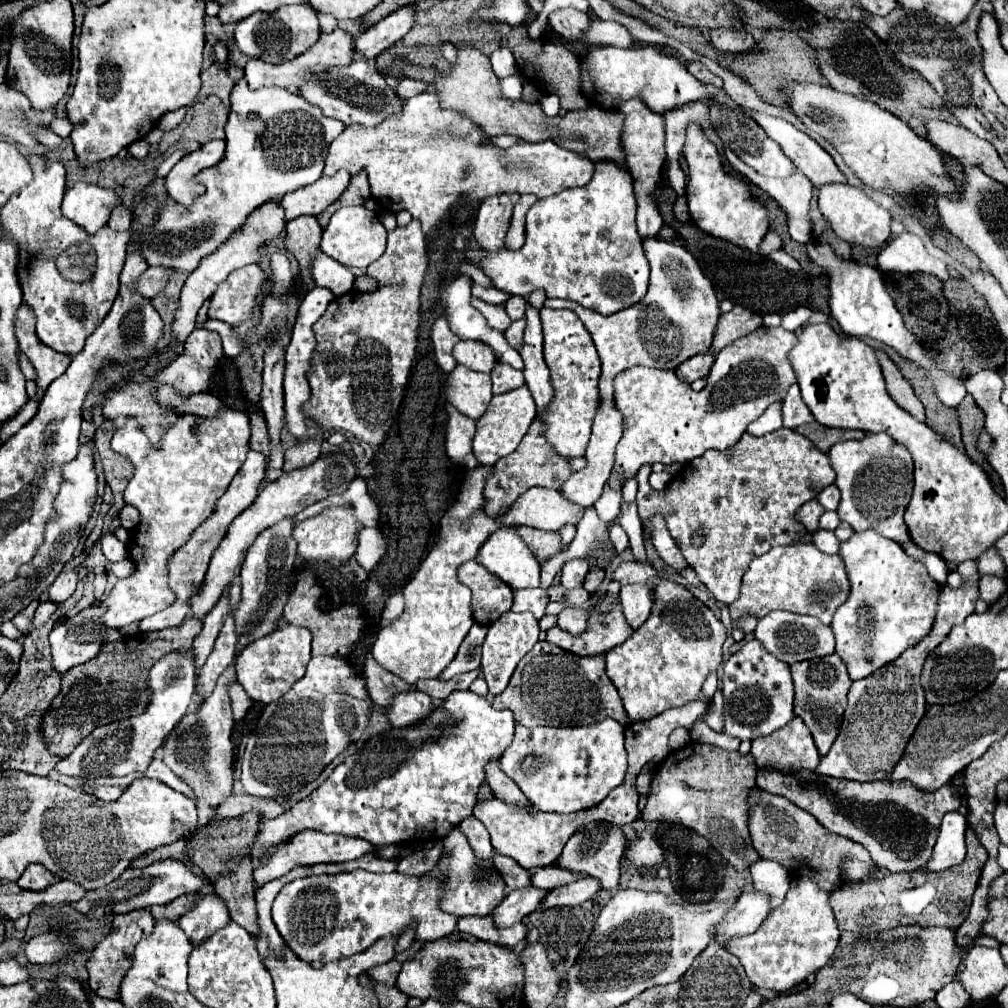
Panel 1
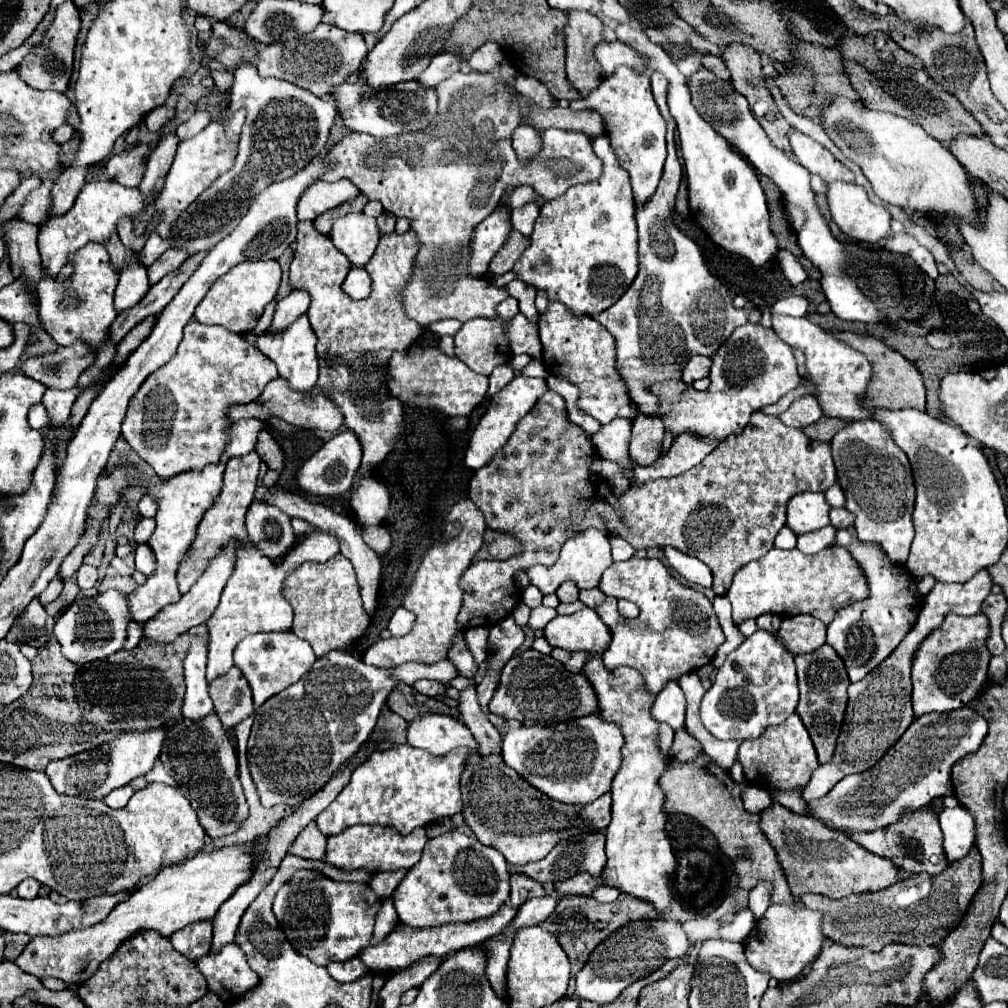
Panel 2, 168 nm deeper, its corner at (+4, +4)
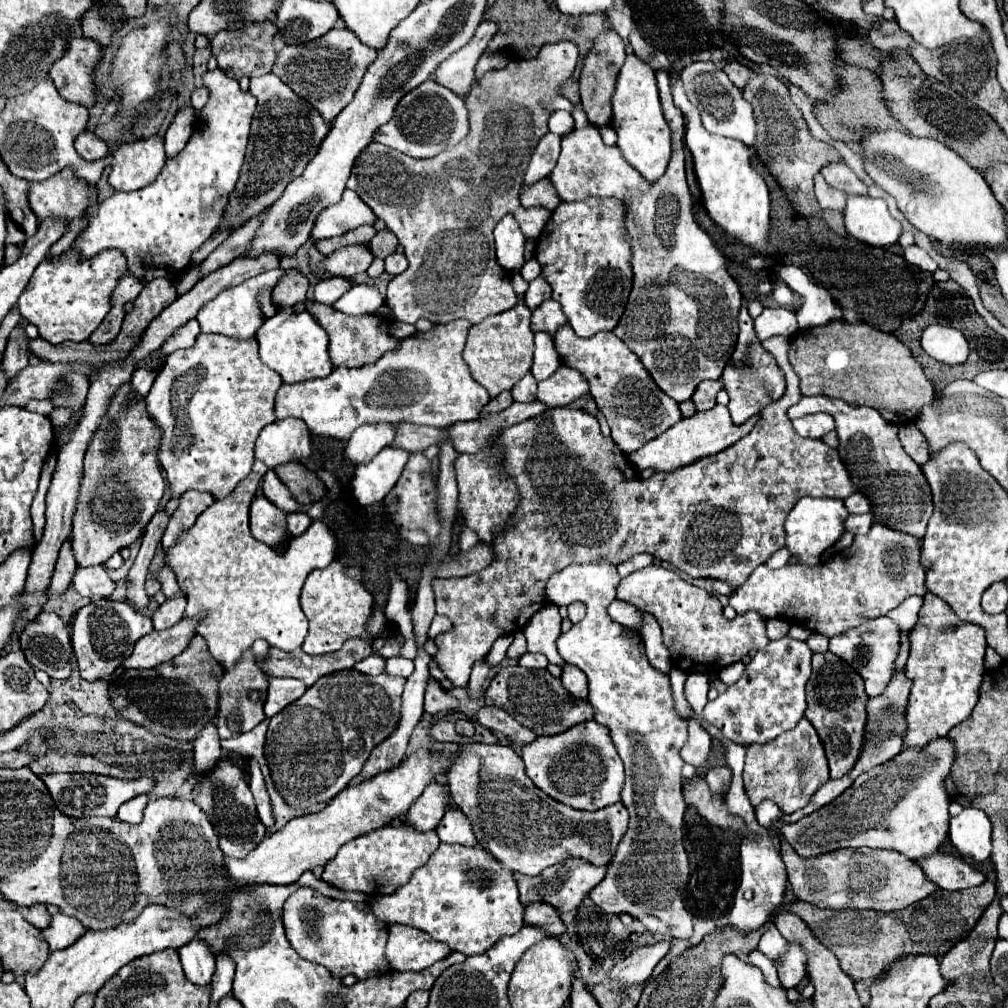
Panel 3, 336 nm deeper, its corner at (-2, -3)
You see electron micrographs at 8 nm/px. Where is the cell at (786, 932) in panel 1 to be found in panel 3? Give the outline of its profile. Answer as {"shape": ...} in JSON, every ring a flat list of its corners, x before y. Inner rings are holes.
{"shape":[[790,947,782,963,776,967,784,989,796,987,806,977,806,953,802,951,802,947]]}

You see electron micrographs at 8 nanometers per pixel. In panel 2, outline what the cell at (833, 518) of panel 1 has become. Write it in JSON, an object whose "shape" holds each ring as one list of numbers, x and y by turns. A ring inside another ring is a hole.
{"shape":[[832,508,830,510,830,524,834,528,850,528,852,526,852,514,844,508]]}

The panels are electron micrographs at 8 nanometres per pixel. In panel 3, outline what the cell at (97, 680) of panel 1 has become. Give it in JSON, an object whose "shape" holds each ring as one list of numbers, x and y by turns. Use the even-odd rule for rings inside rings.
{"shape":[[194,635,190,645,178,657,166,661,164,665,158,665,154,669,124,671,120,679,112,679,110,681,112,703,122,717,130,719,136,725,150,729,152,733,160,733,172,739,192,741,192,737,202,731,202,725,210,723,218,715,218,681,222,679,222,675,224,675,222,665,218,665,214,657,210,655,204,637]]}

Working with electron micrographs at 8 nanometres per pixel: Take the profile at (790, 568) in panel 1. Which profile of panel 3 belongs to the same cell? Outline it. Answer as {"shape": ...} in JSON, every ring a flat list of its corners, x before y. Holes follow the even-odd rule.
{"shape":[[874,523,866,535,854,537,852,549,836,553,832,561,818,567,790,563,780,569,766,565,756,567,750,579,730,597,730,605,736,613,758,611,766,619,786,619,794,625,834,637,862,625,862,621,886,615,906,597,924,595,928,591,924,585,926,571,920,563,920,547,920,539]]}

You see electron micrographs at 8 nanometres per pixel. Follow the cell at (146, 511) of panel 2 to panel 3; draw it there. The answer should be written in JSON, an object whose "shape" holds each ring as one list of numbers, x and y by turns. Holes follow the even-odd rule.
{"shape":[[200,333,194,347,168,355,166,365,158,371,145,401,150,417,154,417,162,429,158,459,166,471,172,497,180,497,184,491,196,489,222,499,234,491,254,465,254,443,260,431,276,421,274,399,280,385,282,377,262,363,256,339,234,341,234,337]]}

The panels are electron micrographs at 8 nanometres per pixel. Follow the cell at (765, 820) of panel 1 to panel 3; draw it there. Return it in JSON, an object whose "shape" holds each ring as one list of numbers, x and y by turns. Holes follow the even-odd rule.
{"shape":[[784,841,780,851,796,899,824,909,874,909,884,913,900,911,938,889,916,861,900,855,898,851,858,847,802,859]]}

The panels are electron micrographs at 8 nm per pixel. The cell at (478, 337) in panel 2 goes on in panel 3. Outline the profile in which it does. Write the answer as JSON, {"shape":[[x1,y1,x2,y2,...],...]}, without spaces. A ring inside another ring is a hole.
{"shape":[[518,303,506,313,492,315,474,325,468,333,464,347,464,361,470,367,472,379,488,389,490,397,498,397,502,391,510,391,526,373,530,373,534,355,534,333,530,329,530,309]]}

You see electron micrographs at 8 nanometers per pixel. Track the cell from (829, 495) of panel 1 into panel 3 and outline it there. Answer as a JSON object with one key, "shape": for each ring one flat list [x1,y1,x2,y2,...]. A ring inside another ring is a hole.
{"shape":[[854,493,852,497,844,499,844,505,850,513,870,513,870,503,866,497,862,497,862,493]]}

